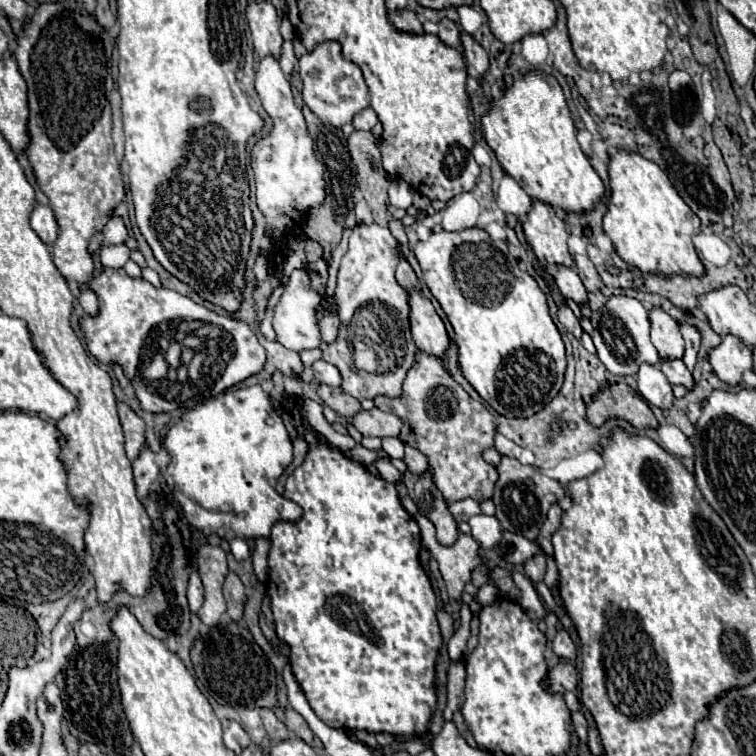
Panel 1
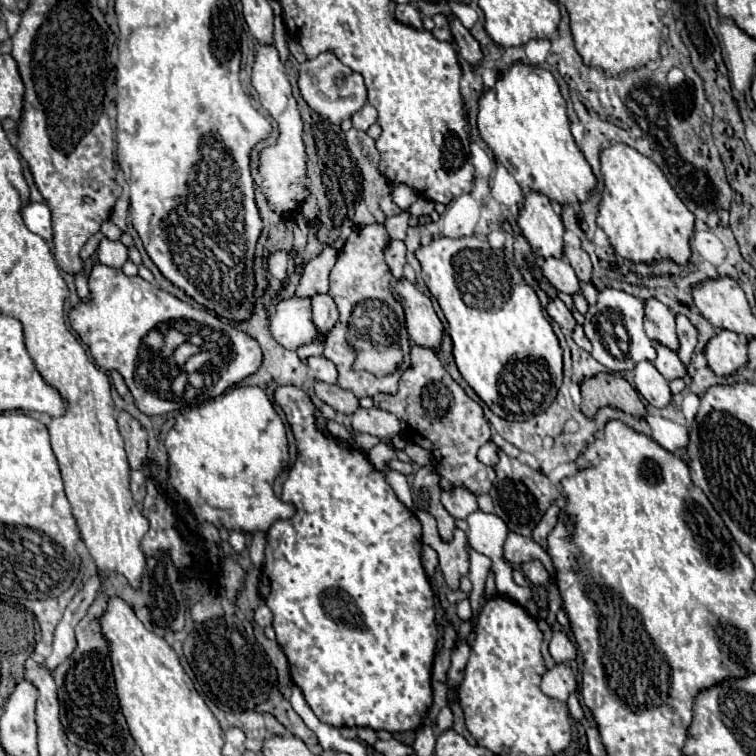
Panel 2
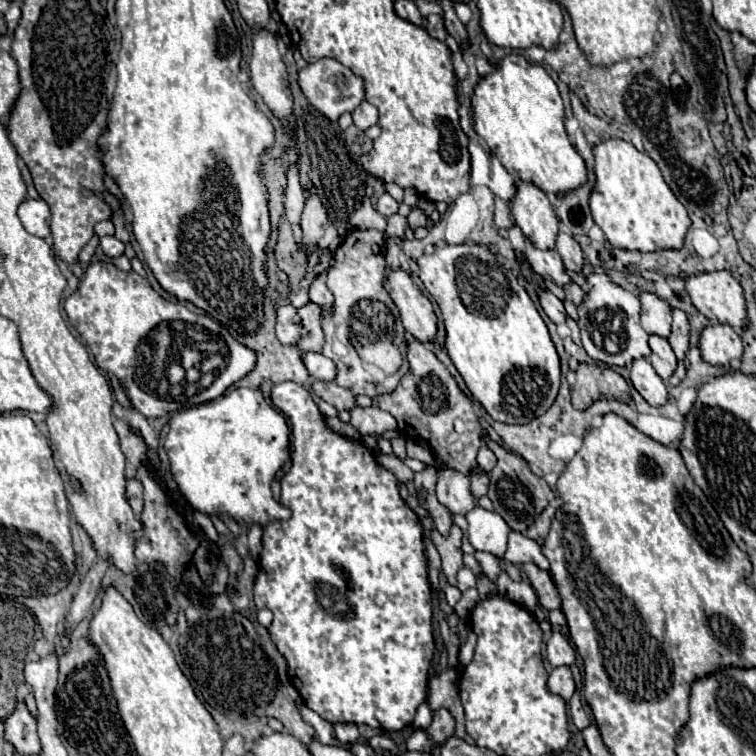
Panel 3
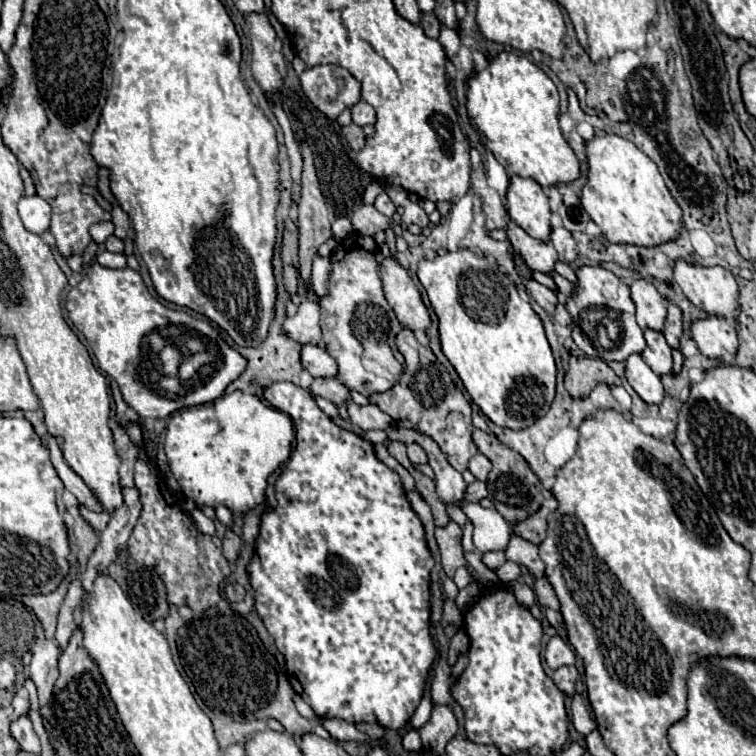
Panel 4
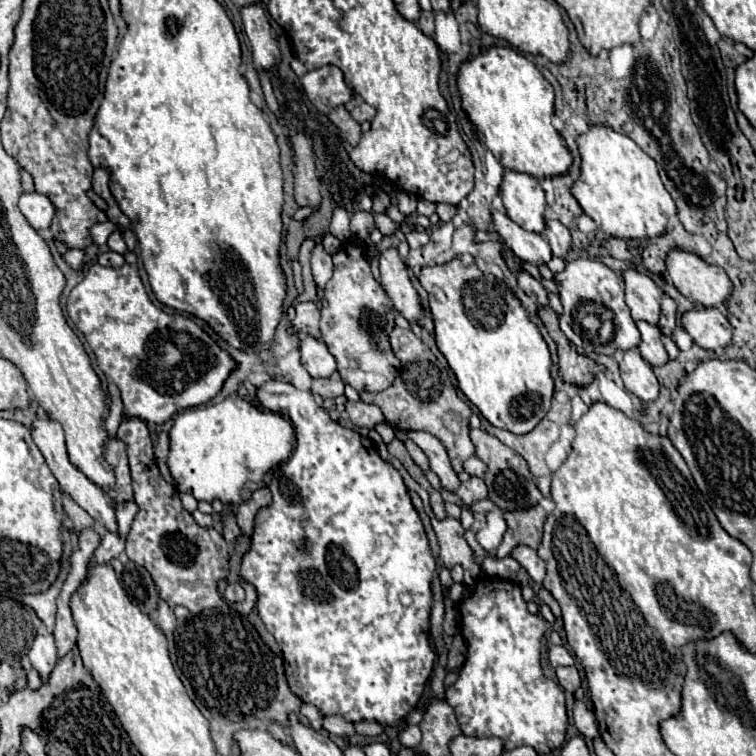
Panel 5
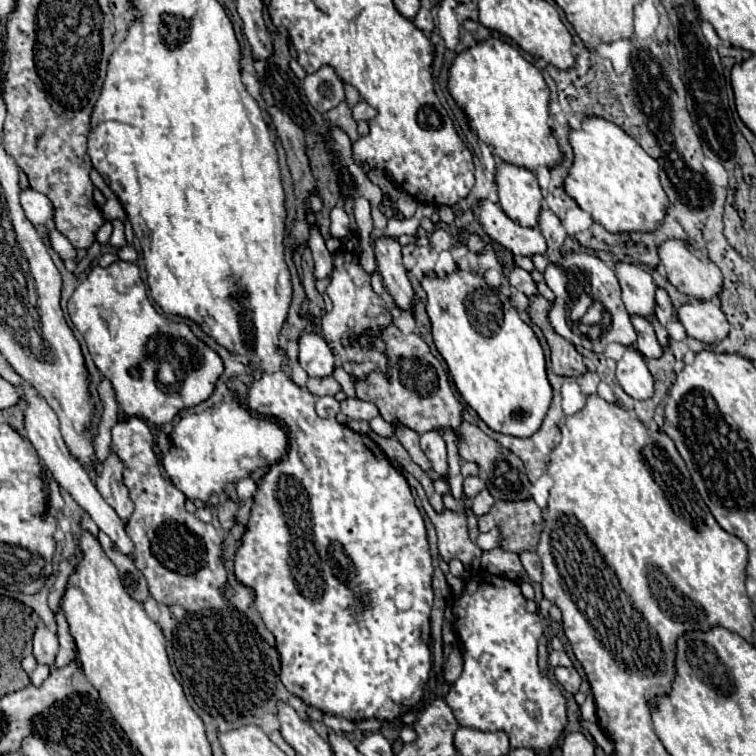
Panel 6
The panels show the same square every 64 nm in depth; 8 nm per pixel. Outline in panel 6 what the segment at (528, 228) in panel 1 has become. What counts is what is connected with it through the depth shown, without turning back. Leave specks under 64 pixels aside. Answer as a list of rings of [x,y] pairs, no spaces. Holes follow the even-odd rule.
[[[500,162],[496,172],[496,186],[500,206],[506,216],[518,222],[520,226],[536,228],[538,214],[542,210],[542,190],[534,172]]]

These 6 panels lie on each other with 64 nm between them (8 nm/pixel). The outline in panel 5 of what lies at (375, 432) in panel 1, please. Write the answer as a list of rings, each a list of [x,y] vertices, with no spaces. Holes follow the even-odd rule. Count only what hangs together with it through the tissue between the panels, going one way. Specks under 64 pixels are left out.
[[[346,402],[346,412],[356,426],[364,426],[364,428],[374,428],[376,424],[386,420],[378,406],[366,402]]]

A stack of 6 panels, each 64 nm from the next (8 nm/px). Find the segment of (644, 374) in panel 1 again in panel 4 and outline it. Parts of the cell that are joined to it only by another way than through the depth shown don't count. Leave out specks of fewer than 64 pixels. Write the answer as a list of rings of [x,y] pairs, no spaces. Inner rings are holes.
[[[632,354],[626,360],[626,378],[646,404],[660,404],[664,400],[664,386],[660,376],[652,372],[640,354]]]

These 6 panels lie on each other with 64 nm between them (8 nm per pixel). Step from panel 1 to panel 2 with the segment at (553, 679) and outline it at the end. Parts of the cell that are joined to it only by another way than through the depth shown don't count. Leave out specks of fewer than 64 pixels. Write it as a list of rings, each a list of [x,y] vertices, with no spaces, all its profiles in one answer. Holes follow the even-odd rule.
[[[556,664],[542,676],[540,688],[546,696],[566,700],[576,690],[576,676],[568,664]]]

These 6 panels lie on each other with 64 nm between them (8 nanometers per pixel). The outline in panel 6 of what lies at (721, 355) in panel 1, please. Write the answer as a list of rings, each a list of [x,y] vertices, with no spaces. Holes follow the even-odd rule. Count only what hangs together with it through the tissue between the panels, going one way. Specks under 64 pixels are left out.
[[[692,300],[690,304],[684,304],[678,310],[678,320],[690,338],[696,338],[704,344],[716,344],[730,332],[730,324],[716,300]]]

